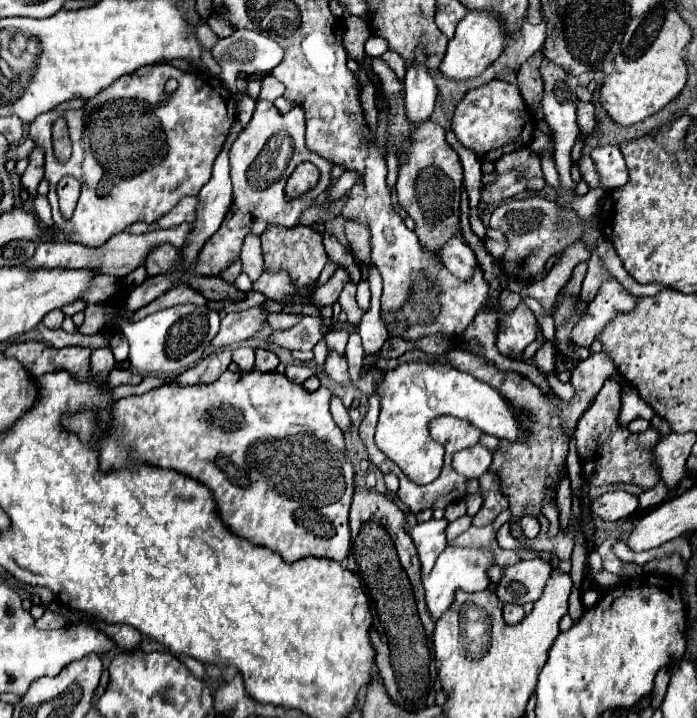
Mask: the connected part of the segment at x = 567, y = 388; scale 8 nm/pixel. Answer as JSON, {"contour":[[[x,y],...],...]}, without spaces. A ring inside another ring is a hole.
{"contour":[[[548,374],[546,378],[548,378],[550,388],[554,390],[554,394],[556,394],[558,398],[562,398],[562,400],[566,400],[566,402],[572,402],[572,398],[576,396],[576,392],[574,392],[574,386],[570,386],[570,382],[562,384],[562,382],[558,382],[558,380],[556,380],[556,376],[554,376],[554,374]]]}

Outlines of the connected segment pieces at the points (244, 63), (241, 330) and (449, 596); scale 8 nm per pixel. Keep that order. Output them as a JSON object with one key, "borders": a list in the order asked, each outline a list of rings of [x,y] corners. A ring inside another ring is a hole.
{"borders":[[[[236,30],[232,36],[218,40],[218,44],[212,50],[212,56],[220,64],[220,68],[222,68],[220,78],[222,78],[224,86],[234,92],[236,90],[236,78],[238,78],[238,74],[270,72],[276,64],[282,62],[284,48],[278,42],[274,42],[272,38],[268,38],[268,36],[260,34],[260,32],[254,32],[254,30]]],[[[254,306],[246,312],[232,312],[224,316],[220,324],[220,332],[212,340],[212,346],[230,346],[236,342],[242,342],[252,338],[262,324],[266,322],[266,308],[264,306]]],[[[446,546],[444,552],[438,556],[436,566],[432,572],[424,578],[424,590],[426,590],[426,606],[432,614],[432,618],[440,618],[440,614],[452,604],[454,592],[460,588],[464,592],[480,592],[486,590],[490,584],[488,570],[494,564],[494,552],[488,546],[480,548],[462,548],[462,546]]]]}

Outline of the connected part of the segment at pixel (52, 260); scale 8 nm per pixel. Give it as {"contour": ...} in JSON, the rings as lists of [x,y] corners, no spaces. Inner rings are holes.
{"contour":[[[182,224],[176,228],[168,228],[168,230],[154,230],[154,232],[146,232],[146,234],[138,234],[138,236],[120,232],[96,248],[66,242],[66,240],[64,242],[62,240],[60,242],[44,242],[44,244],[36,246],[34,256],[30,260],[26,260],[24,266],[32,268],[32,270],[34,268],[92,268],[98,274],[112,274],[116,278],[124,278],[126,274],[130,274],[138,266],[142,266],[146,262],[146,254],[150,254],[160,244],[172,244],[178,250],[182,250],[190,232],[192,232],[192,224]]]}

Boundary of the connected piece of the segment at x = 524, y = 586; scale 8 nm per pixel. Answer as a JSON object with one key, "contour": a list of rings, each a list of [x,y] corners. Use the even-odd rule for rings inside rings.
{"contour":[[[540,558],[522,560],[510,568],[504,568],[504,576],[498,584],[498,598],[502,602],[526,604],[536,602],[544,592],[548,578],[552,576],[552,566]]]}

